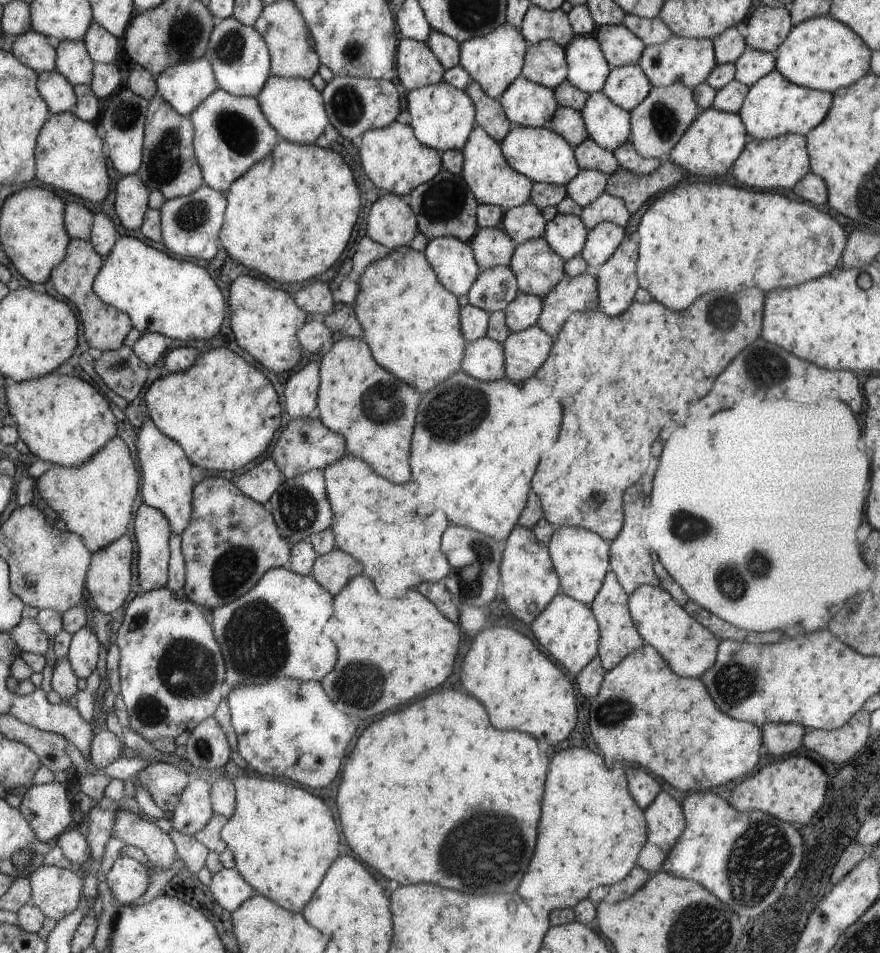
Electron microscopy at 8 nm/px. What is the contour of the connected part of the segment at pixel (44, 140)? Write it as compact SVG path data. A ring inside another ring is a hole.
M72 111L51 113L39 132L35 148L35 176L46 186L72 193L94 204L102 202L110 192L110 176L106 156L102 152L102 140L94 128L94 122L82 122Z

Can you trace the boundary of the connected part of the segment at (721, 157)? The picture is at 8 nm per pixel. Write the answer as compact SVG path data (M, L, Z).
M712 106L703 109L700 116L684 132L683 138L675 144L675 148L668 154L667 158L673 160L680 168L684 168L690 174L716 178L726 173L749 142L750 134L747 132L739 113L724 112Z

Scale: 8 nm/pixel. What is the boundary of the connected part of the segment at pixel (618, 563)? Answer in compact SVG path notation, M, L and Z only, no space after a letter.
M624 524L619 535L611 542L612 572L628 593L643 585L660 587L662 582L659 575L654 574L654 560L644 550L638 538L640 534L638 524Z

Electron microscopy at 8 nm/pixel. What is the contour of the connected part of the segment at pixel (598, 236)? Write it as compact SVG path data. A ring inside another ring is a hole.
M611 222L598 223L587 234L586 246L580 256L591 269L607 262L615 254L626 236L626 230Z

